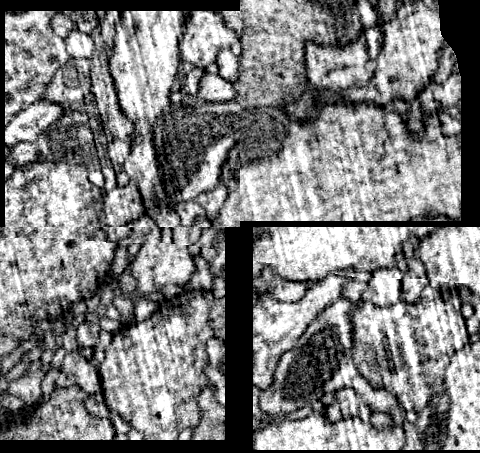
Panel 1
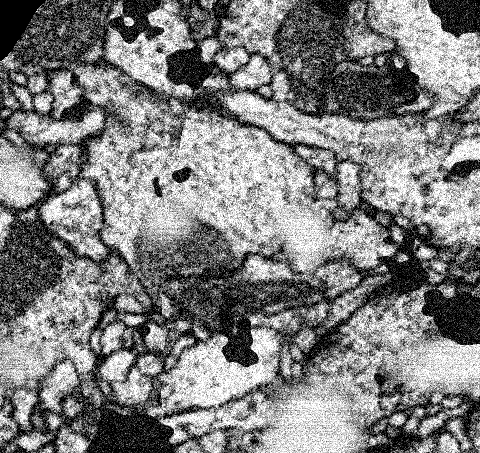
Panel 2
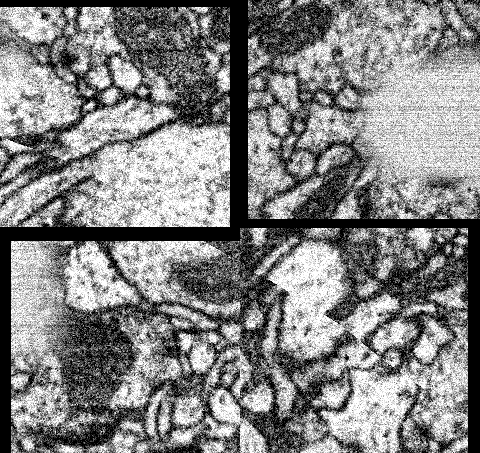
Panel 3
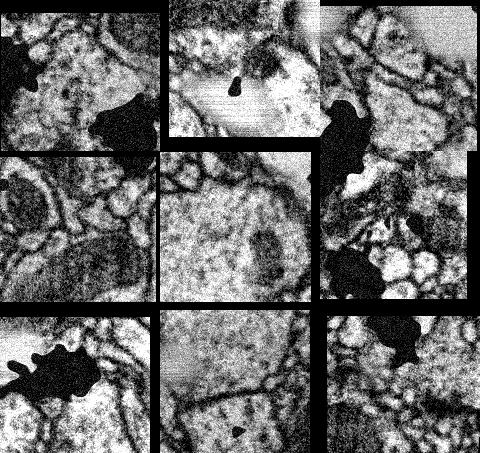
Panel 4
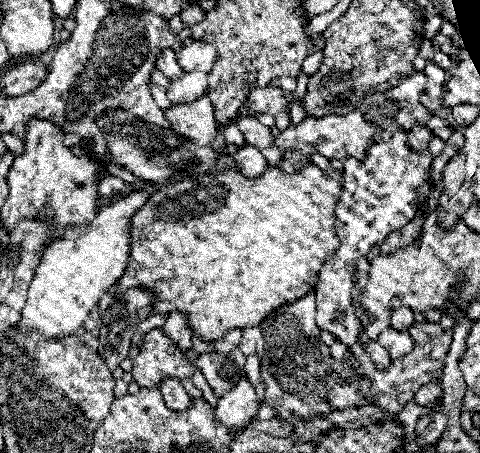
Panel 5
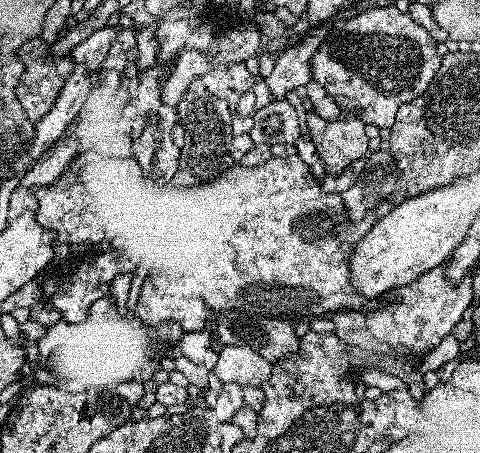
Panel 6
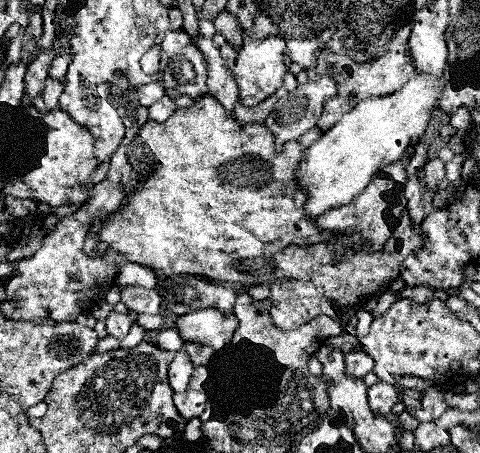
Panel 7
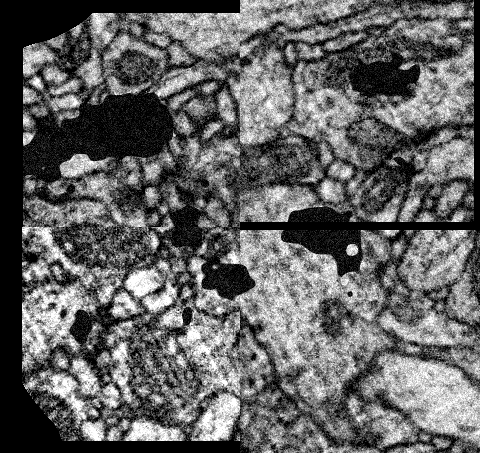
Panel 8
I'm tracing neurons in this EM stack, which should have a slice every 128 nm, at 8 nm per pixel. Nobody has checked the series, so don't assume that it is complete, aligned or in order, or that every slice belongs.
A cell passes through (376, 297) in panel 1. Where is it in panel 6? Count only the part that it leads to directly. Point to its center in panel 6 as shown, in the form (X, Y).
(132, 121)

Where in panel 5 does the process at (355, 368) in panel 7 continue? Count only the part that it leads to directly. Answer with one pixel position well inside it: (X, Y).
(106, 63)

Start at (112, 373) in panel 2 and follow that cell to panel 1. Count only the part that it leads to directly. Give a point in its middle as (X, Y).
(227, 62)

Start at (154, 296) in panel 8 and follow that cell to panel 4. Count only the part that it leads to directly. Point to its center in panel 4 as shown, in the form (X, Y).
(426, 263)

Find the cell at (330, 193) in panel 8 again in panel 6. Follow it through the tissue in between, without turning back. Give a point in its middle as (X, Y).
(259, 155)

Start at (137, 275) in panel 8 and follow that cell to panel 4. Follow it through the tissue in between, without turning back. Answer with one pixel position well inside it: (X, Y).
(398, 264)

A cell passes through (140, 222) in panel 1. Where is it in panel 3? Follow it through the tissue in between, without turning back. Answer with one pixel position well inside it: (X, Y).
(338, 155)

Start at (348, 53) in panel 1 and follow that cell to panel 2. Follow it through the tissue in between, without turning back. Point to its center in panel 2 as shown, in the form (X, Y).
(75, 217)

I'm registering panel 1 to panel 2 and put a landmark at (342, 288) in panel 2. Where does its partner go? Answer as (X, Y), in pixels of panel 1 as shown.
(106, 230)

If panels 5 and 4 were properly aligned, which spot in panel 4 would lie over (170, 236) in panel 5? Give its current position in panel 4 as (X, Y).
(260, 198)

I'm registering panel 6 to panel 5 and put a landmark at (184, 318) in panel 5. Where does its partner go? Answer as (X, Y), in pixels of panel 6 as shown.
(301, 188)

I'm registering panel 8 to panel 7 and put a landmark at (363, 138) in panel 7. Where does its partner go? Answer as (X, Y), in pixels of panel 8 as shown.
(411, 391)

